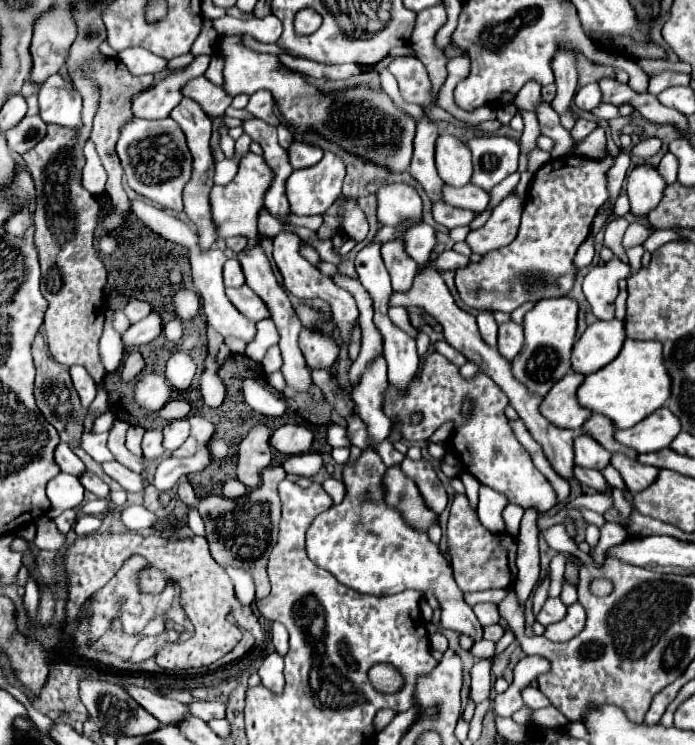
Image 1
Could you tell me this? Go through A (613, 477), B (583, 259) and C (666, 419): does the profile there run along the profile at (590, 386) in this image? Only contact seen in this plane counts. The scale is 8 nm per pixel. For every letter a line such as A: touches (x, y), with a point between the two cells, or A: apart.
A: apart
B: apart
C: touches (642, 419)

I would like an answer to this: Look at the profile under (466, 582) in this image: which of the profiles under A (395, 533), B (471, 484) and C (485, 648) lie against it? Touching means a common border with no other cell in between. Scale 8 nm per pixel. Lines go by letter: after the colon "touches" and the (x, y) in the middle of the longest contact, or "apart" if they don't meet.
A: touches (453, 578)
B: touches (469, 503)
C: apart

